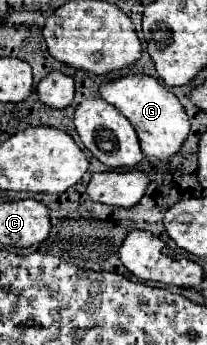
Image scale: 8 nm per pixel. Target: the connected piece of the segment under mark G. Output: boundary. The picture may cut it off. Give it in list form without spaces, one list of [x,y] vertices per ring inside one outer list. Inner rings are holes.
[[[128,74],[128,76],[120,76],[116,80],[102,82],[100,96],[108,104],[118,108],[130,120],[130,124],[134,126],[134,130],[140,138],[142,152],[150,160],[152,158],[168,160],[174,152],[180,150],[182,142],[186,140],[186,136],[190,132],[190,122],[188,122],[188,116],[186,116],[180,100],[152,76]]]

